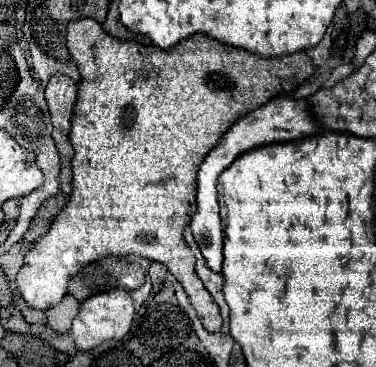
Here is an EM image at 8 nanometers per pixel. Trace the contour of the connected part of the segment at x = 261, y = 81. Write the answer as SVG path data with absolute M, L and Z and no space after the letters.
M91 18L67 26L67 48L81 74L69 136L75 148L73 194L49 232L27 252L25 264L17 274L21 296L31 308L47 310L63 300L71 276L83 266L105 256L137 254L167 266L185 288L205 330L219 332L223 326L219 306L195 274L195 256L183 240L183 228L189 224L191 212L195 210L195 168L199 168L203 156L215 148L219 136L223 136L239 116L263 106L279 94L293 92L295 86L303 84L315 72L315 64L311 70L307 52L287 54L281 56L281 60L261 58L203 34L185 38L169 50L141 46L139 42L123 42L109 36L103 32L101 24Z

